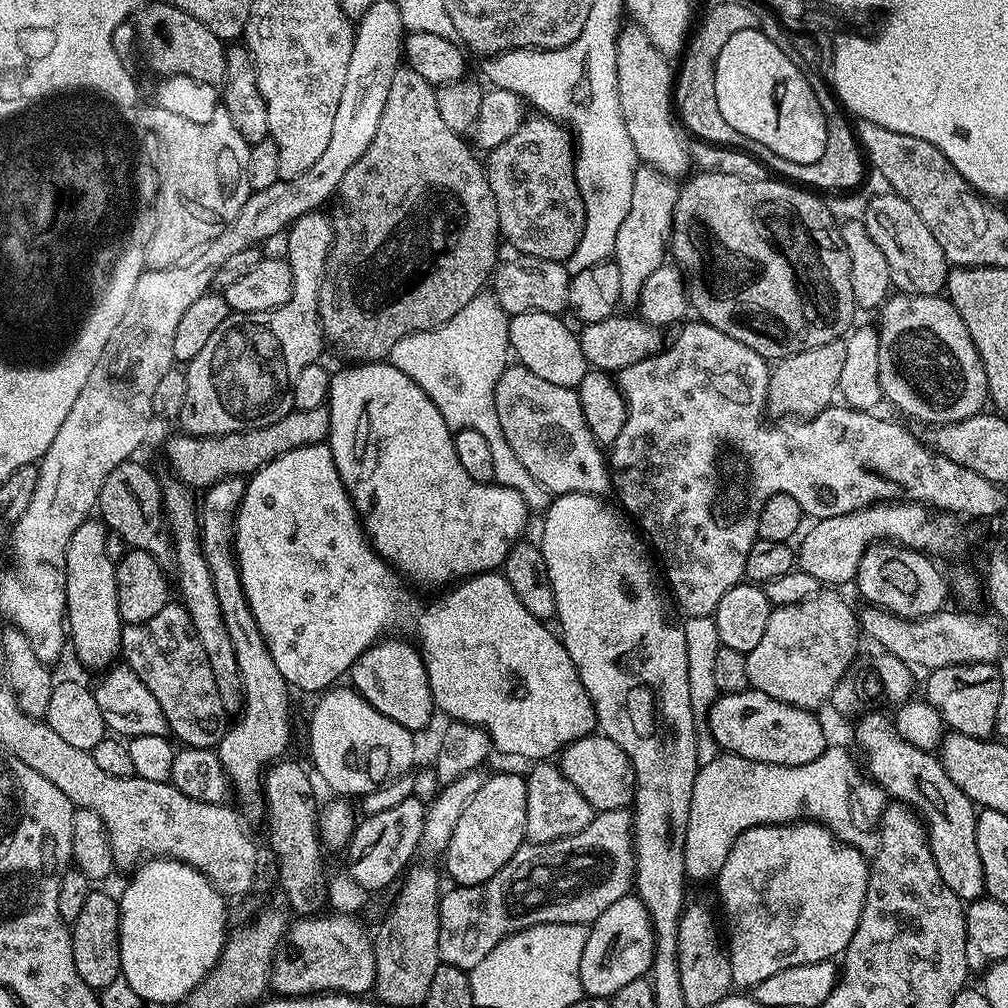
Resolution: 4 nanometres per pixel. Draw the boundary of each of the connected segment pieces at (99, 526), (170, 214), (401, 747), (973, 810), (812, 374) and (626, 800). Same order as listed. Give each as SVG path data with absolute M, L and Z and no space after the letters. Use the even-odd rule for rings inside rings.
M89 518L74 532L67 547L64 568L66 590L65 617L70 644L83 665L92 670L109 667L119 655L123 620L118 610L115 563L106 554L107 527L96 518Z
M223 106L214 110L214 116L205 124L190 122L181 115L159 108L156 116L152 116L152 124L156 124L156 132L164 136L164 193L160 193L160 226L148 250L148 260L152 262L152 268L165 268L218 238L218 234L222 234L234 218L238 218L246 198L252 192L248 177L250 146L242 134L234 130L234 122Z
M333 686L323 693L319 697L320 700L316 704L316 709L312 712L312 721L308 724L308 740L312 743L312 764L311 767L314 769L316 767L315 775L325 780L330 787L333 788L333 793L339 794L344 798L359 798L365 796L368 792L373 792L379 788L384 787L384 785L389 784L391 780L398 779L399 776L409 775L413 771L412 763L416 760L416 740L417 737L412 733L410 729L406 726L398 726L398 722L394 722L394 718L386 718L386 714L382 714L378 710L374 710L374 706L370 706L370 702L366 702L364 698L356 693L356 689L351 686L345 686L345 688L340 688L341 686Z
M866 712L856 724L856 736L860 739L861 750L868 752L867 775L873 783L879 784L888 798L909 805L924 821L934 866L938 866L942 882L946 882L946 886L950 886L950 890L954 890L956 897L962 901L979 900L985 891L976 837L977 805L962 794L954 782L950 782L950 774L946 774L940 764L939 755L902 739L889 717L887 720L880 712Z
M839 339L826 342L826 346L814 346L814 350L802 350L802 354L790 354L785 360L775 361L768 377L767 413L774 418L807 418L829 407L838 396L845 353L845 341Z
M593 734L567 744L559 753L558 767L567 780L578 786L578 794L582 794L582 798L586 798L596 812L627 809L635 801L636 775L630 758L626 758L622 746L608 736Z

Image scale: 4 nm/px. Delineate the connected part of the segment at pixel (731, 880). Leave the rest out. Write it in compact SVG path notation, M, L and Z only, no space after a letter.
M797 822L794 824L768 824L746 830L734 842L714 887L720 891L720 904L724 907L724 916L728 919L726 928L726 951L730 962L730 974L733 985L740 990L751 990L756 984L777 974L790 966L802 966L803 963L816 963L839 957L846 950L850 938L854 938L854 930L858 930L858 918L862 918L862 906L866 902L866 886L868 885L869 861L854 846L838 839L831 829L817 822Z

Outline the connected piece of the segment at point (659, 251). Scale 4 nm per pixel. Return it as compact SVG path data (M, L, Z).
M647 166L637 167L634 174L634 190L630 194L630 210L626 218L622 218L622 227L618 230L616 239L616 251L614 253L614 263L621 274L621 294L620 299L624 304L635 305L640 298L642 282L654 274L660 265L665 263L666 253L670 248L670 237L672 235L672 215L678 195L678 184L671 176L663 176L658 170Z

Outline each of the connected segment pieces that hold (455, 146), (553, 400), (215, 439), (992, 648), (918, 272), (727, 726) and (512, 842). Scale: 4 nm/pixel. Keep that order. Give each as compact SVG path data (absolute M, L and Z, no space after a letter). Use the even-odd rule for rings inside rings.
M407 66L397 68L394 82L390 82L390 94L386 97L386 110L382 110L382 122L378 122L378 134L374 134L374 142L346 170L342 182L338 186L334 199L331 201L330 219L332 222L332 249L328 255L328 265L324 270L324 280L320 286L320 331L323 332L327 347L333 348L348 362L380 362L394 350L394 342L398 338L406 338L415 332L425 332L431 328L442 326L470 298L485 291L494 269L497 267L496 243L501 243L500 223L498 222L498 206L494 202L494 190L490 190L488 174L483 163L476 161L477 153L470 147L469 141L461 133L450 130L442 114L438 114L438 98L436 88L426 78L420 77L415 70Z
M509 366L498 378L496 409L510 450L518 454L518 462L534 474L547 492L556 496L581 492L603 497L604 491L611 489L611 469L605 449L596 443L586 426L577 389L554 386L554 382L546 382L546 378L538 378L530 370Z
M327 407L314 410L293 410L287 412L278 422L270 422L270 426L258 426L254 430L222 434L221 436L189 436L179 434L172 436L164 444L164 456L168 459L168 468L179 483L193 489L209 488L214 482L222 482L222 478L231 476L252 475L262 466L274 462L282 454L290 450L298 450L302 446L323 444L328 439L330 430L330 414Z
M864 606L858 612L861 633L868 636L876 644L881 644L883 651L890 656L896 656L902 663L913 669L931 670L942 666L954 666L955 664L990 664L999 661L1005 655L1004 636L996 624L991 624L984 616L970 616L964 612L948 612L941 610L932 616L923 616L920 619L901 619L893 616L891 612L885 611L877 606Z
M883 190L864 205L863 221L870 238L874 238L890 265L892 287L906 296L938 296L945 291L950 265L938 238L930 234L930 226L922 222L922 214L897 192Z
M755 690L725 692L708 707L706 732L714 738L717 749L733 756L778 766L800 767L814 762L830 745L830 739L816 716L819 715L815 711L778 702Z
M504 772L501 776L489 775L485 779L482 790L474 794L474 799L466 806L462 818L458 818L458 826L454 826L454 834L450 834L448 848L444 851L442 863L448 867L448 876L456 886L474 886L484 884L514 854L526 837L526 790L528 781L523 775L515 776L512 772Z

